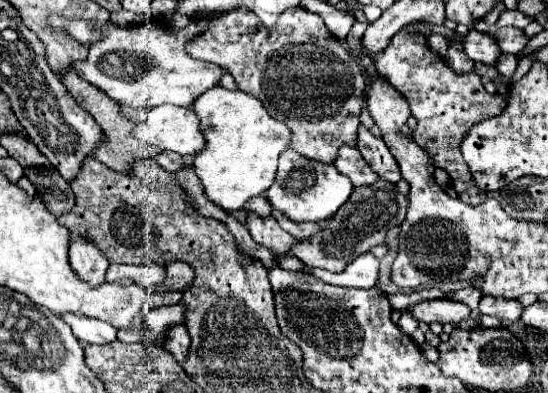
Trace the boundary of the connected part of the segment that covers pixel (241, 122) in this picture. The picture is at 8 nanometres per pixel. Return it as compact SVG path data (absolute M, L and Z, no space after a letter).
M223 87L203 93L193 111L201 117L201 131L205 133L205 147L193 161L205 195L225 211L243 209L251 197L265 193L273 185L277 159L291 143L289 127L275 121L257 97Z

